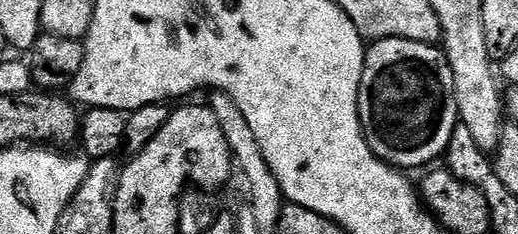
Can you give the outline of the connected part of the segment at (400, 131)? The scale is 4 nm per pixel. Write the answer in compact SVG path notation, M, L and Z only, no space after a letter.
M380 38L372 41L363 56L359 119L369 148L390 166L412 172L418 166L430 167L434 158L442 159L453 136L453 128L460 125L457 96L453 92L453 72L449 68L447 55L438 45L429 42L414 42L404 38Z

